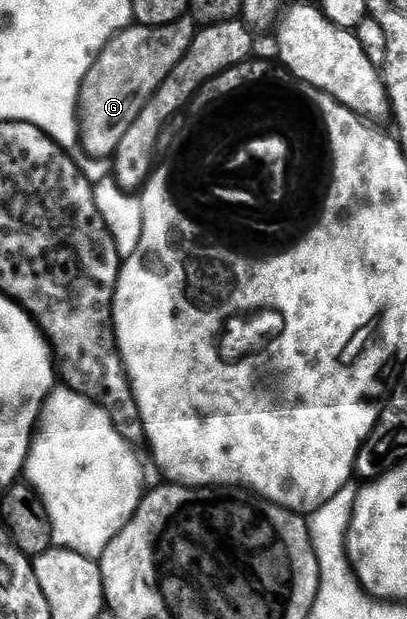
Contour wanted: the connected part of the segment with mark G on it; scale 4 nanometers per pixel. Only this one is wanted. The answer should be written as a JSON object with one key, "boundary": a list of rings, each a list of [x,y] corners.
{"boundary":[[[191,17],[161,27],[133,25],[118,32],[104,46],[80,86],[79,146],[84,147],[86,154],[96,159],[115,156],[122,137],[126,137],[126,129],[138,121],[138,113],[142,113],[182,57],[186,57],[186,49],[190,49],[197,30],[198,24]]]}

